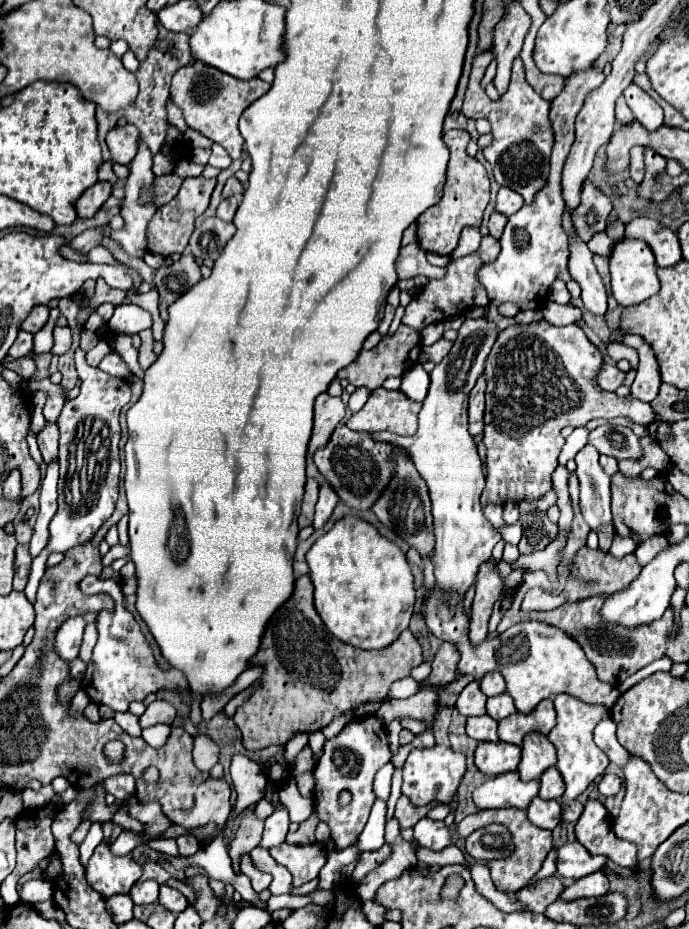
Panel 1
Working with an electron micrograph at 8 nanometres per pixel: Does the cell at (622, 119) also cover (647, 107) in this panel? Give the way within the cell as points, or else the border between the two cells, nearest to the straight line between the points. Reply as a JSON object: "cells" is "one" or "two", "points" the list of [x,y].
{"cells":"two","points":[[623,95],[626,98],[626,103],[628,103],[628,107],[632,109],[632,113],[634,113],[635,118]]}

